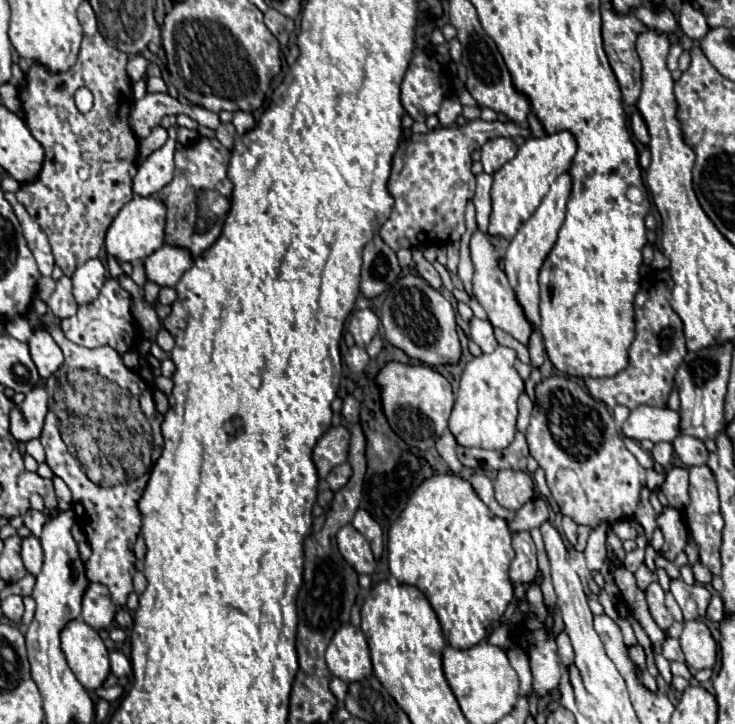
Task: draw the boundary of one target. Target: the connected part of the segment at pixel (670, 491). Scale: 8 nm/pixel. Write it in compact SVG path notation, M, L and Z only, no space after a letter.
M672 468L662 484L662 494L668 498L670 506L676 510L684 510L690 502L688 496L688 470L686 468Z

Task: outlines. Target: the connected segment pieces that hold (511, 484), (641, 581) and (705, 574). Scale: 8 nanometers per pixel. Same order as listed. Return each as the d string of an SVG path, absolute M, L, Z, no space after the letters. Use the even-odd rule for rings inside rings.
M500 470L494 478L494 496L500 506L518 510L534 496L534 482L526 472Z
M642 564L642 566L636 570L634 576L638 588L642 588L642 590L646 590L650 582L656 582L656 574L652 574L652 572L646 568L646 564Z
M696 562L696 564L692 566L692 572L694 572L696 582L700 582L700 584L710 584L712 574L710 574L710 570L708 570L708 568L706 568L702 562Z

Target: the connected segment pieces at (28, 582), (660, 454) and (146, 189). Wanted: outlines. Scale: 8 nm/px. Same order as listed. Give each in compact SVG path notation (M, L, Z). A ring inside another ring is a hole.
M26 574L22 580L18 580L16 584L8 584L4 590L6 590L6 596L8 594L18 594L18 596L30 596L32 594L32 588L34 588L34 582L36 578L32 574Z
M659 442L654 445L651 451L652 458L662 465L665 469L671 468L671 460L673 455L673 445L668 442Z
M171 127L167 132L166 144L138 164L138 172L134 176L134 192L140 196L158 194L174 176L177 127Z

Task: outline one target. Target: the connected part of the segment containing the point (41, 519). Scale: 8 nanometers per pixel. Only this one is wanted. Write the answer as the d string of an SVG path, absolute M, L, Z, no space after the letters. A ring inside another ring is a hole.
M28 510L26 516L24 516L24 526L28 526L34 536L40 536L44 522L46 522L46 516L38 510Z

